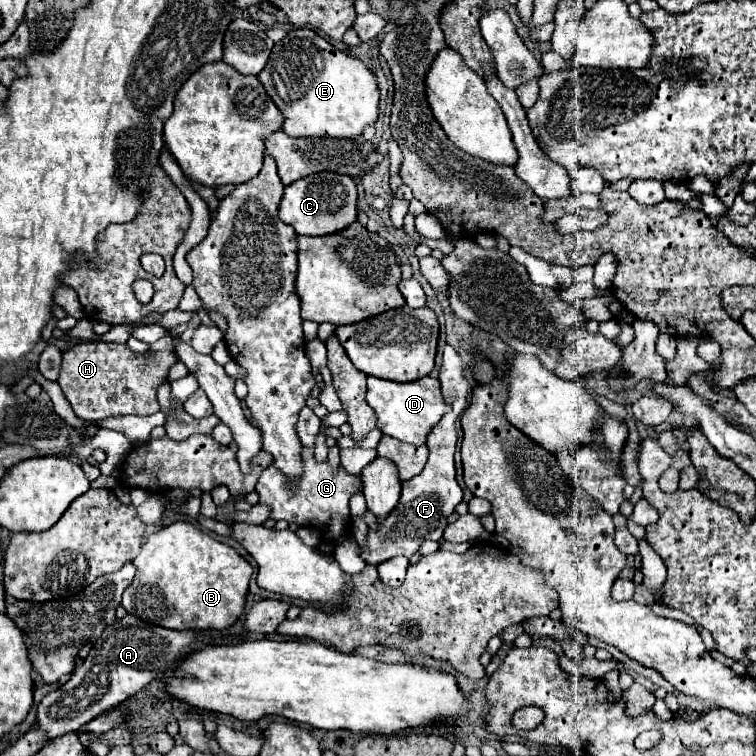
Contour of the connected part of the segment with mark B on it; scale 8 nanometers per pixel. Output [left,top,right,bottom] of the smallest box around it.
[122,521,252,629]

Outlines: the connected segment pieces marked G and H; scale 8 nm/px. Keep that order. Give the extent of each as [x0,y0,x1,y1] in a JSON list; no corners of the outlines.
[[256,449,362,541],[58,343,176,421]]

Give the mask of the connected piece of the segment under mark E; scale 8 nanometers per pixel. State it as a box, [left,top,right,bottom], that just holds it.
[258,29,378,139]

